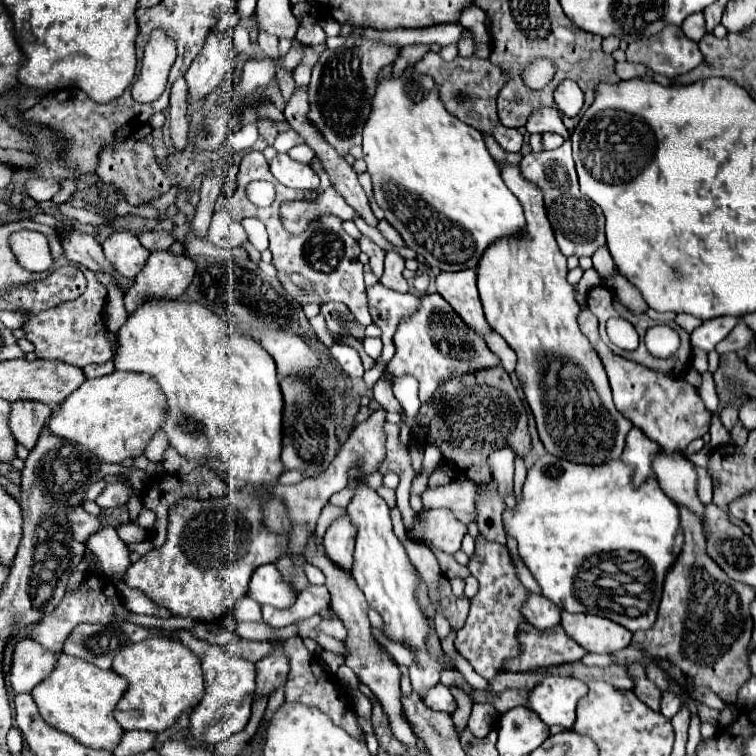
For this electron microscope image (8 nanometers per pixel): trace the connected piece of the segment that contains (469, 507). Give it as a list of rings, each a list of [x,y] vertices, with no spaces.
[[[470,479],[462,481],[452,481],[444,487],[434,487],[434,489],[426,489],[422,493],[422,501],[426,509],[436,509],[436,507],[446,507],[450,511],[454,511],[454,515],[462,521],[462,523],[470,523],[474,521],[474,499],[476,499],[476,491],[478,485]]]

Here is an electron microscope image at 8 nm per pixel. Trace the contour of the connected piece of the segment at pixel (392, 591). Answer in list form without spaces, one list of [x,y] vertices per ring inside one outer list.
[[[360,467],[350,471],[348,487],[354,487],[354,497],[350,499],[346,511],[356,527],[356,551],[354,551],[354,579],[360,591],[366,595],[366,601],[372,609],[376,609],[384,619],[384,635],[392,641],[408,641],[416,649],[418,663],[410,667],[410,683],[412,689],[422,699],[424,693],[438,683],[440,671],[444,669],[436,657],[430,657],[426,651],[426,637],[428,637],[428,623],[424,611],[414,599],[414,587],[418,585],[418,577],[414,565],[410,563],[406,549],[398,541],[392,531],[390,509],[386,501],[364,483],[364,473]]]

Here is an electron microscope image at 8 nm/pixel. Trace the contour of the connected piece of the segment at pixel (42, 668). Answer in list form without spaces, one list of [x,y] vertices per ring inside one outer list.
[[[20,639],[14,651],[12,689],[16,693],[30,693],[42,679],[46,679],[58,663],[58,653],[46,651],[32,639]]]

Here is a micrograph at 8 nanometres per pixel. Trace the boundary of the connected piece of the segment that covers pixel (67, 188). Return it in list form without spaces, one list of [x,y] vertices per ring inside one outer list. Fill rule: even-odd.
[[[69,179],[61,183],[61,190],[51,199],[55,204],[65,203],[76,191],[74,179]]]

